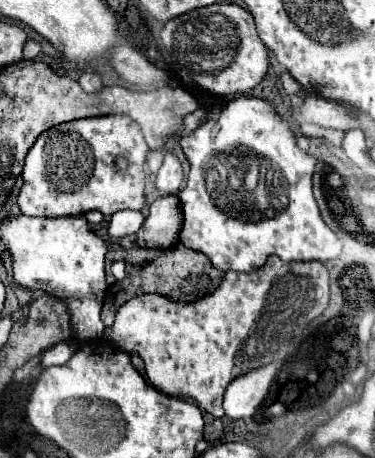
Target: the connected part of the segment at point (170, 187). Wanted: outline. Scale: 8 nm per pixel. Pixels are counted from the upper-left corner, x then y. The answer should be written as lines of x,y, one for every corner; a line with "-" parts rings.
166,154
164,164
162,164
160,172
156,174
156,188
164,194
174,194
180,190
182,178
184,178
184,174
182,174
180,160
174,154

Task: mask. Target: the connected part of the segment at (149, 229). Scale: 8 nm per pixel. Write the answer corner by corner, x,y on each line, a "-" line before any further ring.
162,196
156,202
150,204
150,214
148,220
142,224
142,228
126,236
120,246
122,248
174,248
178,244
178,234
182,228
184,216
180,208
180,200
176,196

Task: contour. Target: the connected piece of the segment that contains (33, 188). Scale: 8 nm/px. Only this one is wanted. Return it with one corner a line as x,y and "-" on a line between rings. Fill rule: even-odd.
124,114
82,118
58,124
38,136
30,148
18,208
26,216
80,216
98,210
110,216
118,210
142,210
144,206
144,164
148,144
134,120
-
118,154
130,154
126,170
116,168

